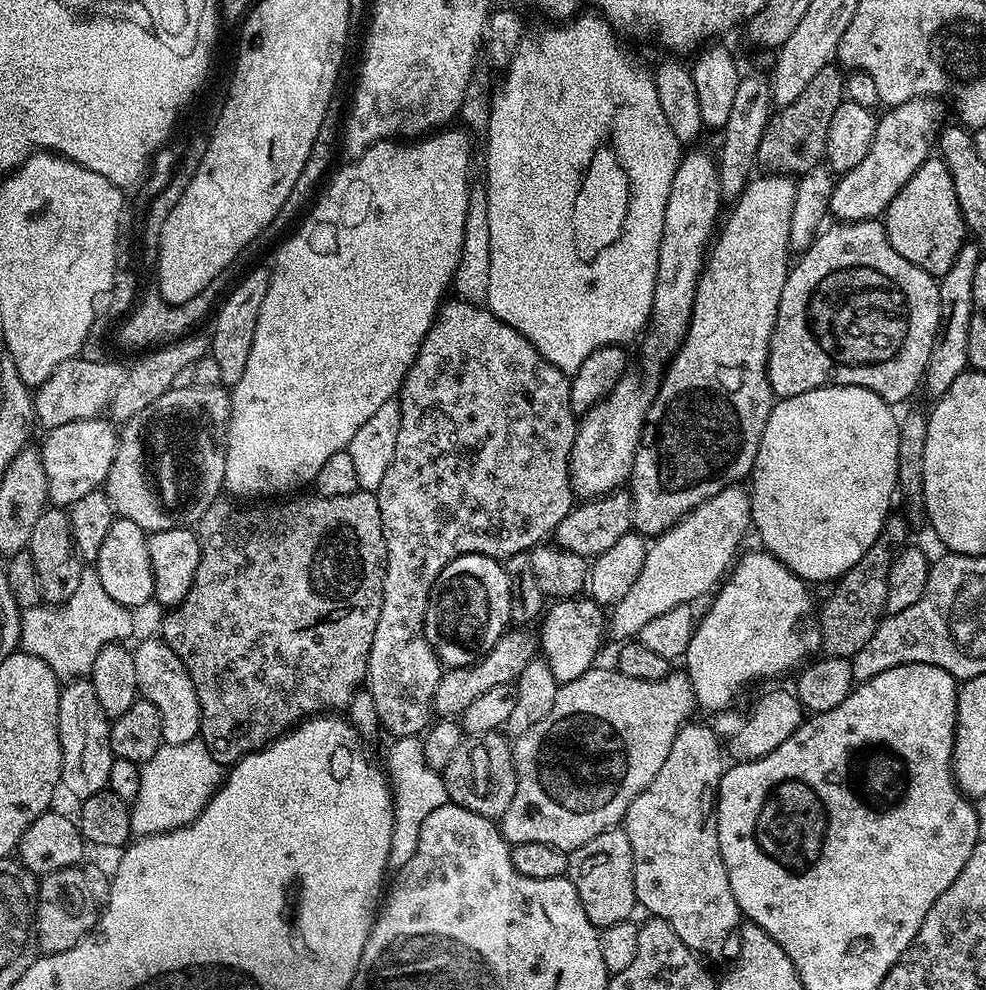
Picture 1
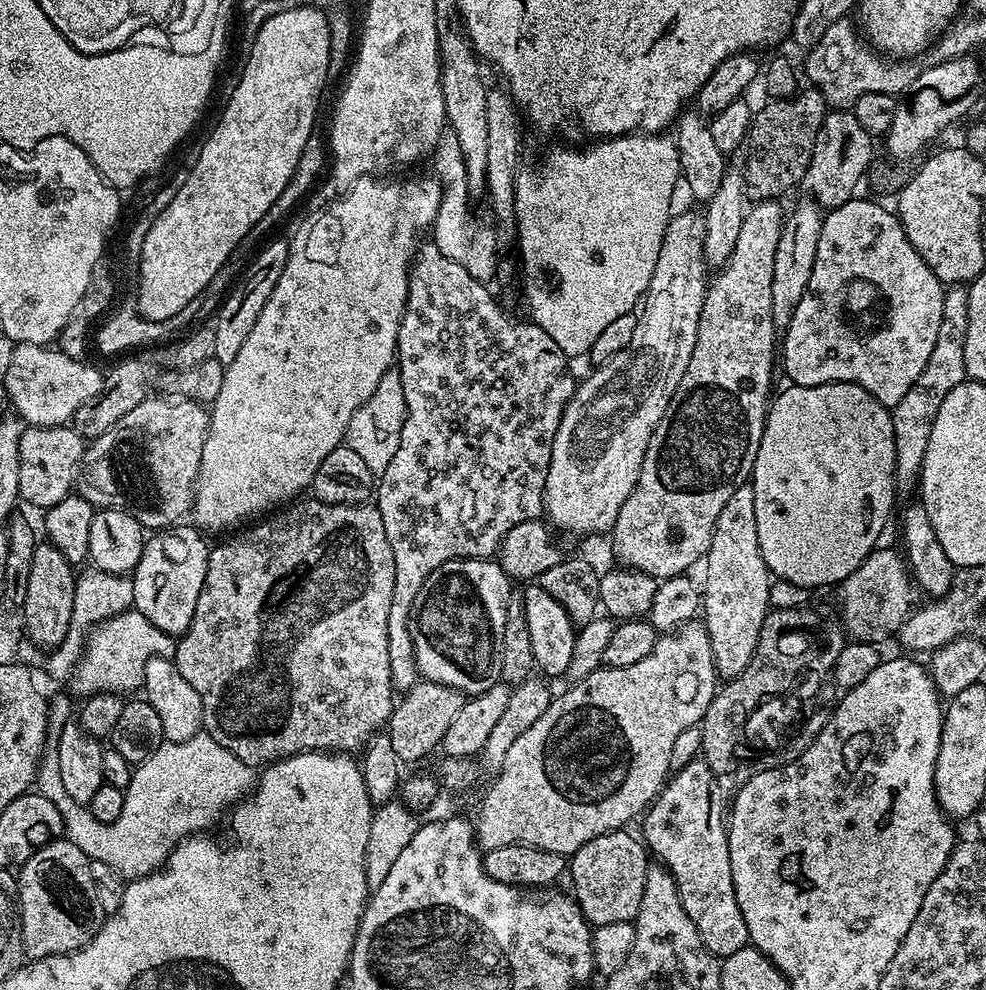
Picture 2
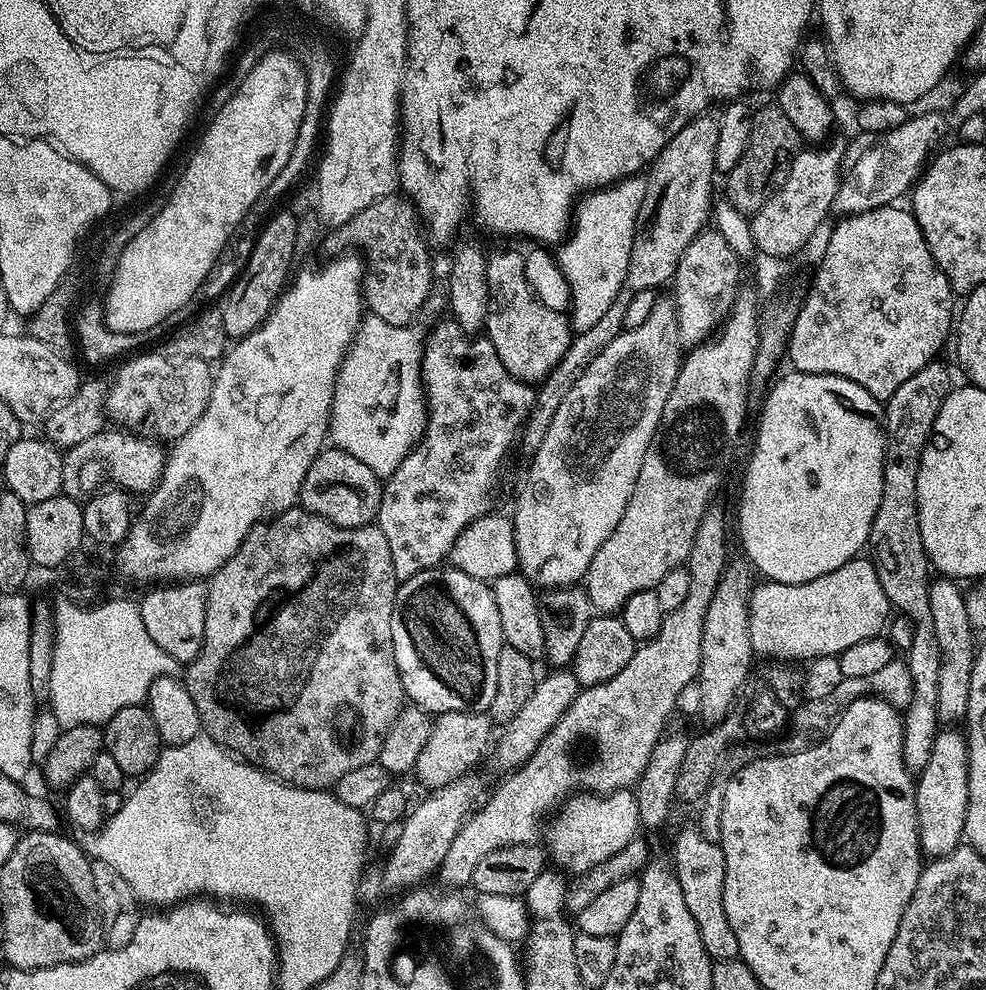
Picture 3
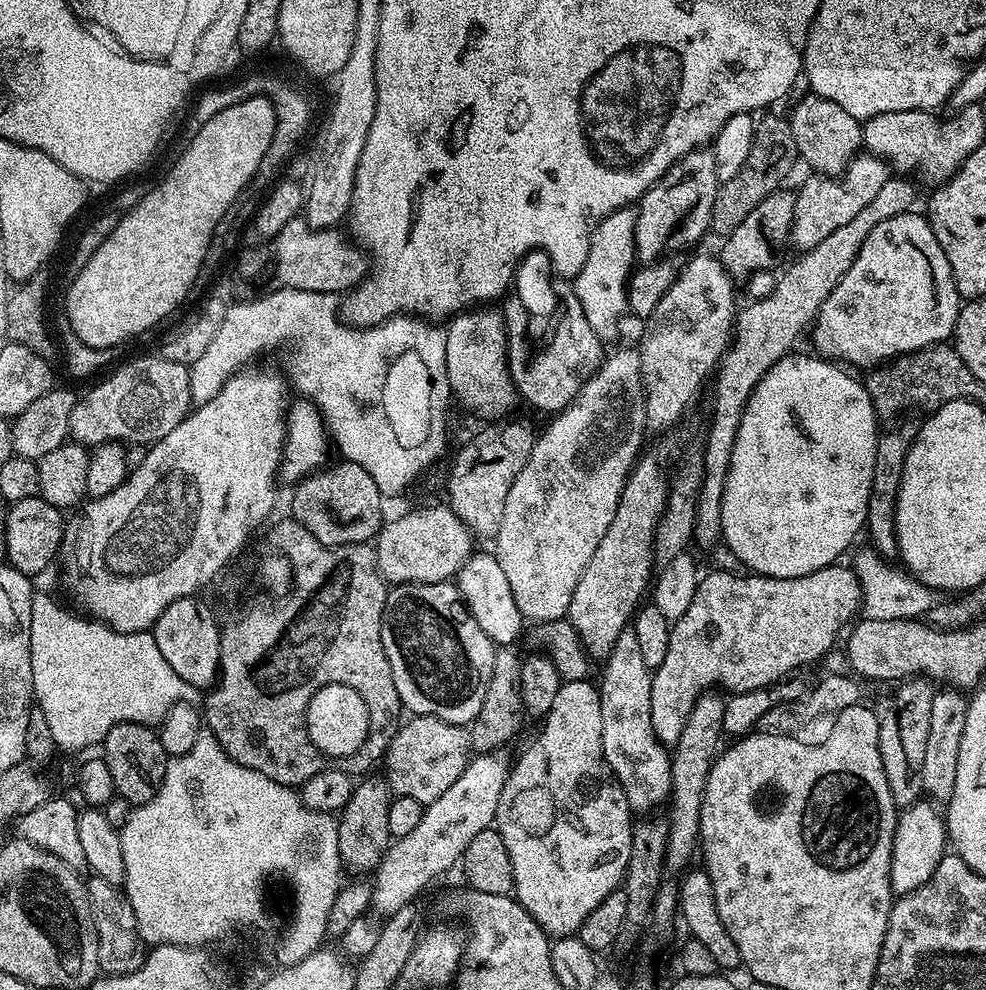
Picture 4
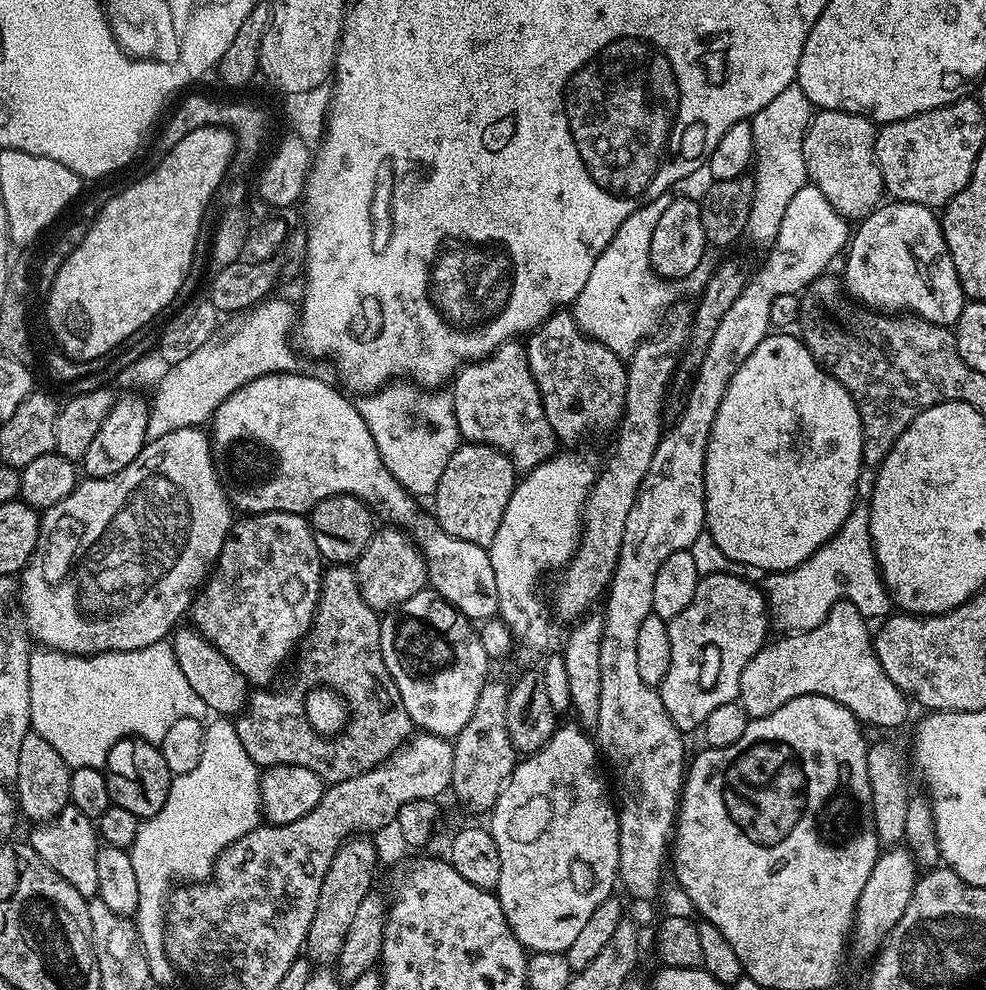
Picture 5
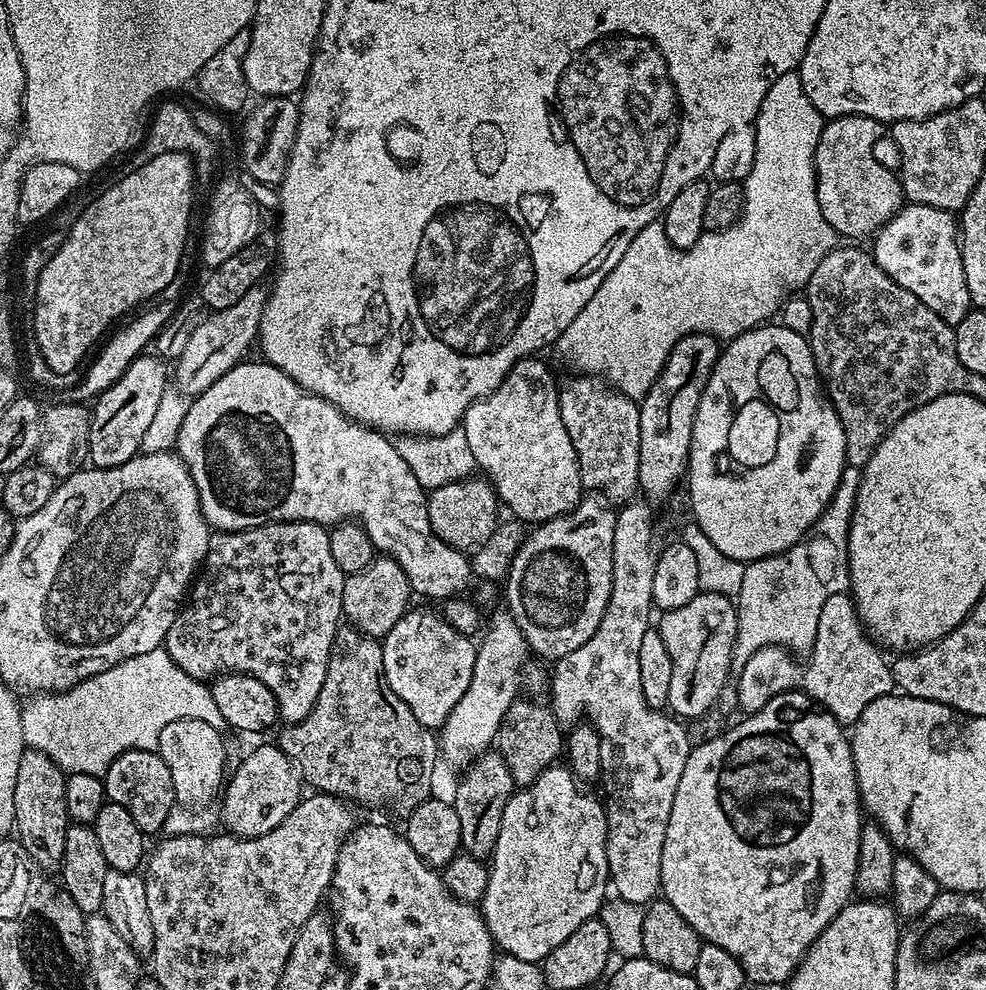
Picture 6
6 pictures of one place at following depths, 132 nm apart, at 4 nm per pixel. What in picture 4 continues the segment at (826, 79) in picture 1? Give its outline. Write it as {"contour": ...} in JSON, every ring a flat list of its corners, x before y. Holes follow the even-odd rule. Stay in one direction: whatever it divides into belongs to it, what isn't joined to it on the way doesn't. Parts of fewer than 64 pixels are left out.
{"contour":[[783,115,759,117,756,120,754,142,750,142,750,154,746,157,746,162,742,162,742,170,738,170,734,178,723,181,717,187,711,231,717,232,717,237,720,238,730,235,746,219,746,214,750,214,750,210,754,210,754,206,762,202,762,198,783,185,780,183,791,174,795,164,798,164,798,153,787,119]]}

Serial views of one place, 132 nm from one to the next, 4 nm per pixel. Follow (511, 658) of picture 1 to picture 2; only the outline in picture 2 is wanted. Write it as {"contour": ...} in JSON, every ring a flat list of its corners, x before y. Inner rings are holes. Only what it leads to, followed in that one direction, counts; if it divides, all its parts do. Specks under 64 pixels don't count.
{"contour":[[417,681,403,693,402,700,393,707,391,718,386,725,386,735,390,738,394,752,401,763,416,762,426,757,435,747,443,745,444,735,450,726,454,714,465,702,465,695,450,686]]}

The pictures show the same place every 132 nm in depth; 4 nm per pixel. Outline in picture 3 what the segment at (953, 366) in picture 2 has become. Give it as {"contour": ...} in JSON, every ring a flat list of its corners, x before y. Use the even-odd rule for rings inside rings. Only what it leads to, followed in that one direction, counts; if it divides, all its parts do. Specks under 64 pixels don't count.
{"contour":[[940,362,927,364,914,378,902,382,898,390,883,405,884,410,884,465,882,466,882,502,878,502,878,514,874,514,874,526,870,526,867,555,874,570,878,570,878,582,882,582,882,590,886,590,889,605,899,615,908,616,912,620,913,641,906,652,906,663,910,678,913,680,913,697,910,704,903,709,904,737,902,738,902,754,908,771,919,774,930,759,930,750,934,746,934,738,938,731,936,703,938,702,938,637,934,631,934,614,930,614,930,565,928,555,922,546,922,534,918,526,918,466,922,458,922,450,927,446,934,426,934,418,938,418,938,410,953,387,954,381,948,377,946,369]]}

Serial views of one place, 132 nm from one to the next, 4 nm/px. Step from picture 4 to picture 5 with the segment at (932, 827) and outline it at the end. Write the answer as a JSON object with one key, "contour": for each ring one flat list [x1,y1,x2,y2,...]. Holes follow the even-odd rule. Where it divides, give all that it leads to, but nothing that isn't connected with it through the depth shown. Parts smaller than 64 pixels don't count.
{"contour":[[888,846,874,862,874,870,870,870,870,878,866,886,862,886,862,894,858,898,856,918,850,933,850,952,865,962,871,961,880,950,885,937,906,914,906,906,910,906,910,898,914,894,914,886,918,879,918,869,914,858,903,846]]}

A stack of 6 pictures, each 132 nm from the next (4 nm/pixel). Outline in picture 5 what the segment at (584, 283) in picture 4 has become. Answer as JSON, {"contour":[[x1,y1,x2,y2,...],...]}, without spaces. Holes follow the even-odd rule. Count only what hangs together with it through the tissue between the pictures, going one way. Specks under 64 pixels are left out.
{"contour":[[647,204,634,210,634,214,618,226,618,234,610,238,610,246,606,246,594,262,594,270,590,270,586,286,582,286,582,294,578,294,576,303,570,308,585,335,605,344,623,358,631,358,636,352,636,345,661,327,673,307,671,304,680,296,681,285,663,280,652,268,650,238,655,225,653,205]]}

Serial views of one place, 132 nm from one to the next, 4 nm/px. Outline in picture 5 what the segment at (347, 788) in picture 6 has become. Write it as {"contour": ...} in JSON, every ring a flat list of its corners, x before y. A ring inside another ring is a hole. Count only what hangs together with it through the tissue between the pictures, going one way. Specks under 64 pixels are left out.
{"contour":[[332,566,324,573,324,580,320,583,320,601,316,607,316,613,312,619,312,625,309,626,307,634,298,645,298,651,295,653,294,661,296,660,296,680,308,690,313,686,323,686,331,688,333,691,340,693,348,704,349,718,338,738,329,738,322,736,311,728,310,722,307,721,307,716,304,713,304,697,305,693,296,688,284,688,281,692,268,692,272,690,256,690,249,695,248,703,244,705,244,711,235,717,234,723,238,730,238,739,242,742,242,746,246,746,246,754,250,754,250,758,261,769,273,768,279,764,293,764,294,766,306,766,310,770,314,770,314,774,318,774,329,785,342,782,346,778,354,778,358,774,366,774,371,768,377,768,384,760,389,760,391,756,404,747,404,743,408,741,409,736,413,735,414,725,410,714,406,714,406,706,402,706,402,694,398,694,398,686,394,682,394,678,390,678,390,670,386,670,386,662,382,658,382,646,380,645,380,622,381,617,376,609,372,608,364,601,362,590,359,586,359,580,356,577,355,571,348,566]]}

